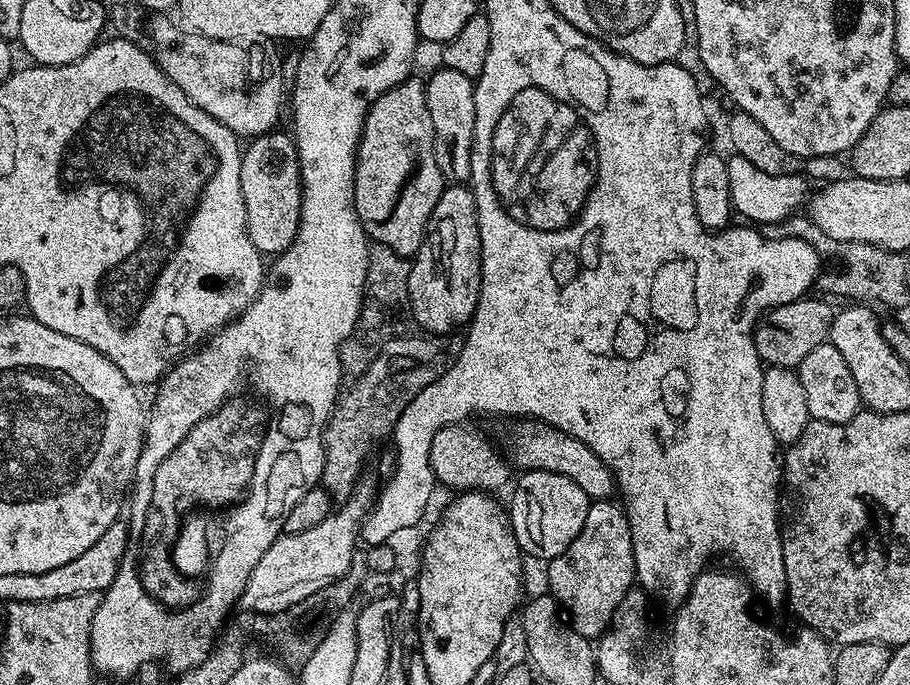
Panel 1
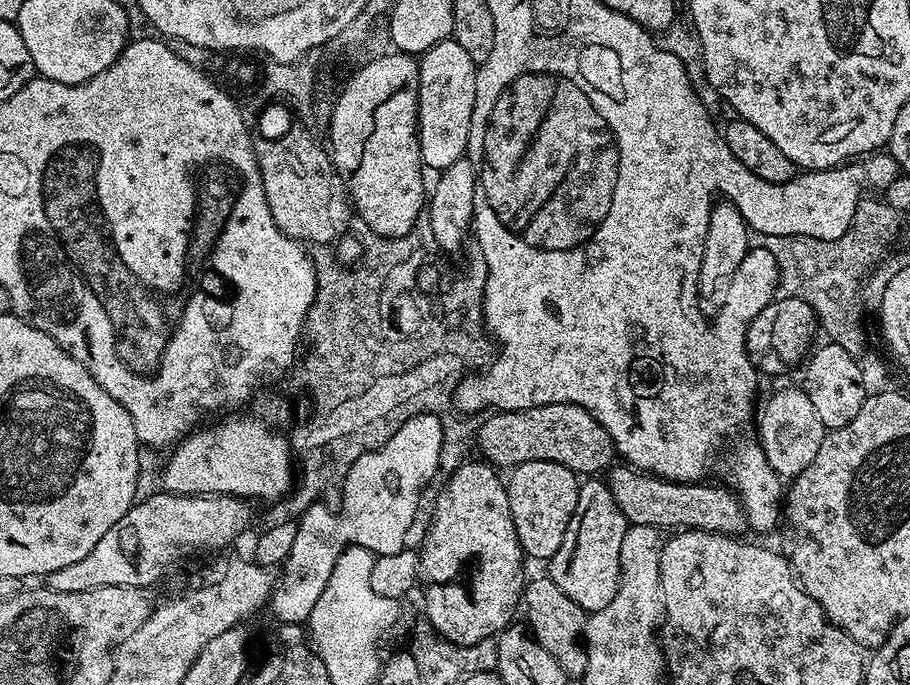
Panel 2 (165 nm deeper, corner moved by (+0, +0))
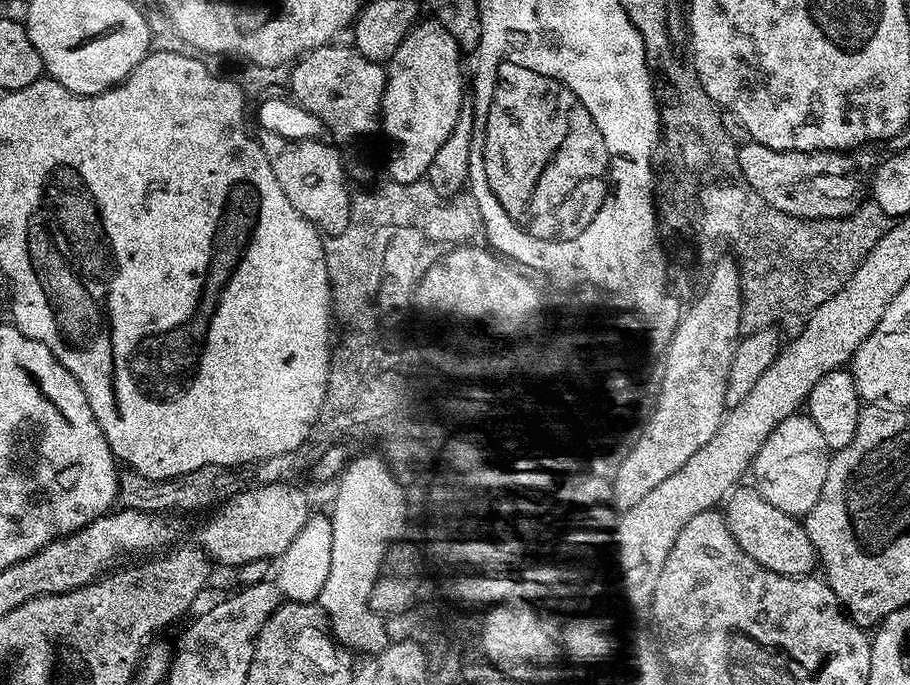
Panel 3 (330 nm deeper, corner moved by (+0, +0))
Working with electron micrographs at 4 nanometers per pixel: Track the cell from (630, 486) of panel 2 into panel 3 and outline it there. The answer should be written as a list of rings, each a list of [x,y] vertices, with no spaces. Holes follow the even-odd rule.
[[[737,487],[726,500],[728,529],[740,549],[774,574],[807,577],[811,573],[808,571],[812,567],[815,569],[818,561],[803,523],[797,517],[778,510],[778,506],[770,506],[755,487],[744,487]]]

